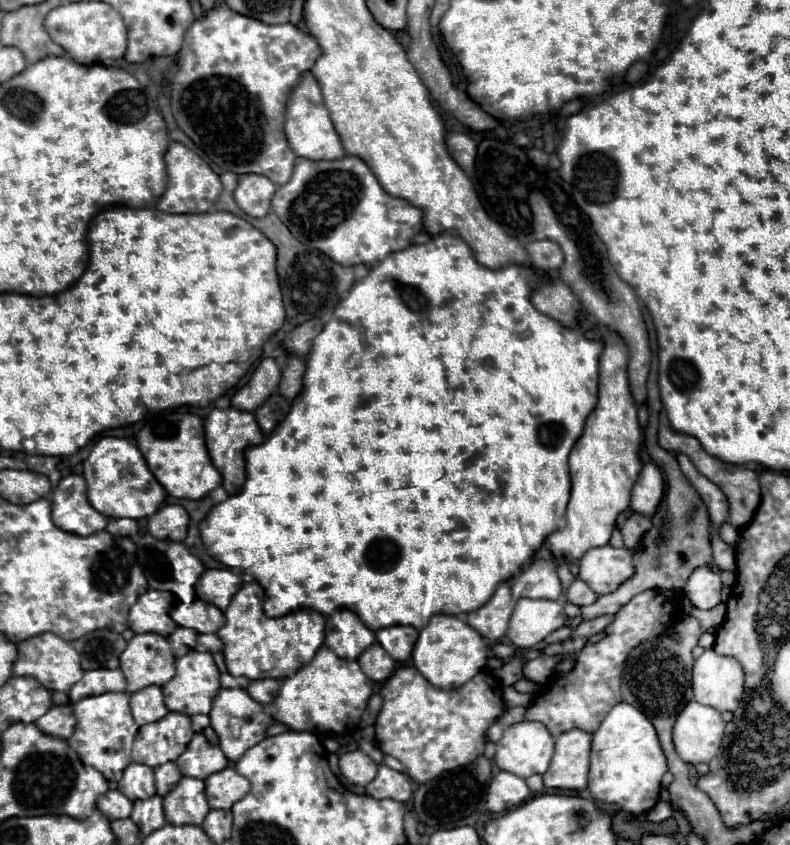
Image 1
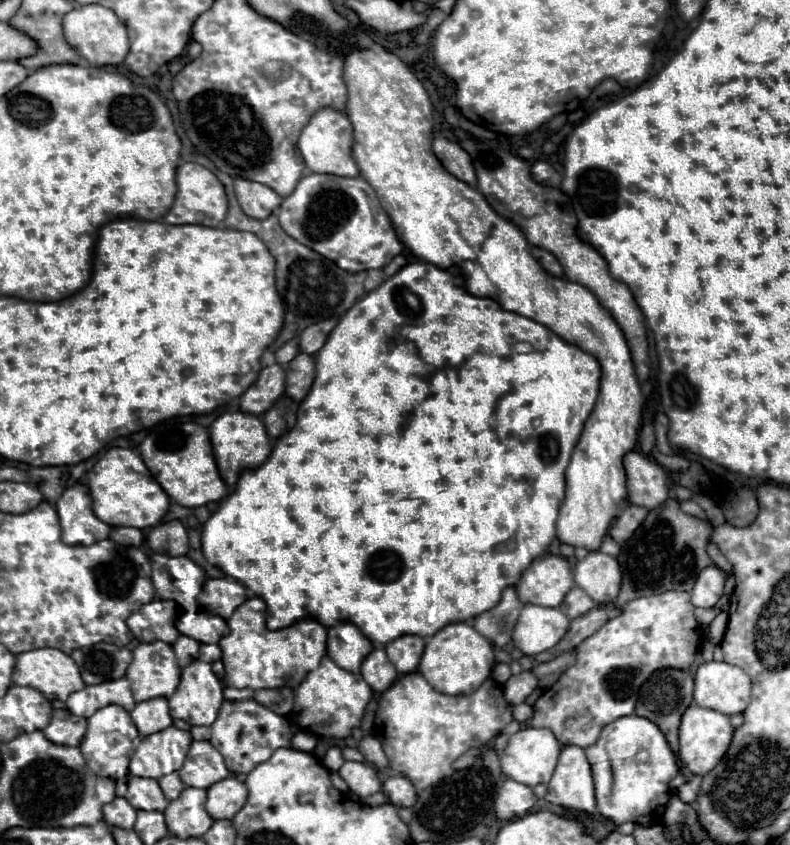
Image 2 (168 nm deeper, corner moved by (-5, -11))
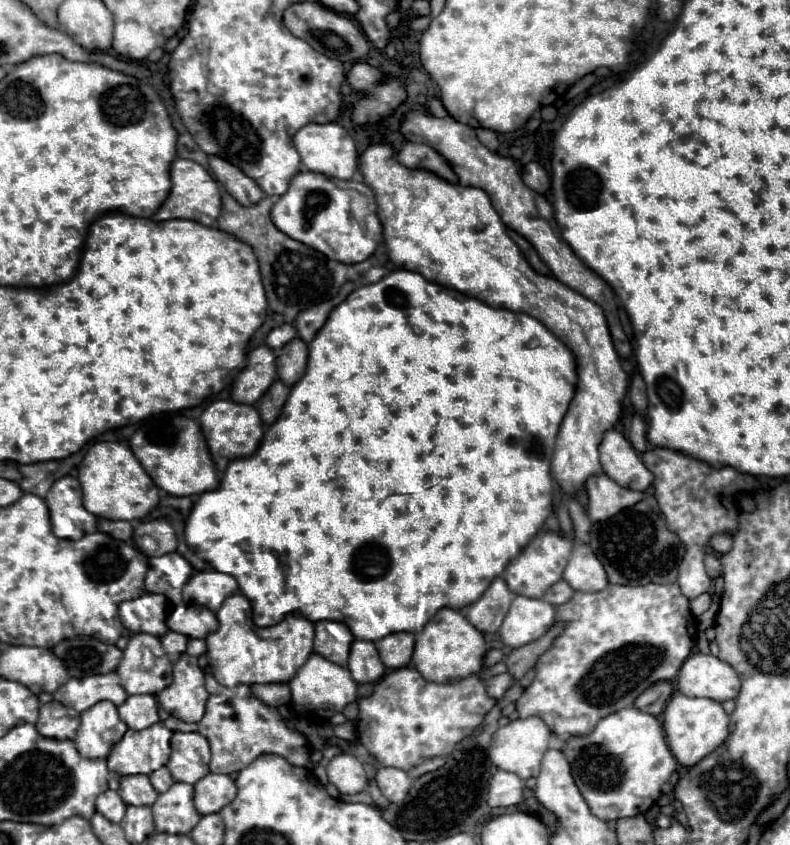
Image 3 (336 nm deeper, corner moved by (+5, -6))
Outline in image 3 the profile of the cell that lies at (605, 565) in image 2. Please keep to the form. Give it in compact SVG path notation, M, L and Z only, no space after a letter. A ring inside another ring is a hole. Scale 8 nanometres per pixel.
M586 543L574 547L572 559L564 569L564 581L568 581L574 591L600 591L608 585L604 567Z

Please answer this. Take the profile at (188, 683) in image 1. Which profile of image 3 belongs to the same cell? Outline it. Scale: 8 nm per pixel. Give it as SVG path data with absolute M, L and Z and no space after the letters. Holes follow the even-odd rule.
M182 653L174 663L174 681L158 693L158 701L168 715L186 723L198 723L204 715L206 699L204 673L198 667L196 657Z

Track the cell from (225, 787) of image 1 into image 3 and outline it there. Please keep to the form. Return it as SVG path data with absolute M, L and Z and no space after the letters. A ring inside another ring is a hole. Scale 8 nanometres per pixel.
M208 773L194 785L194 803L200 815L218 813L236 797L236 785L230 775Z

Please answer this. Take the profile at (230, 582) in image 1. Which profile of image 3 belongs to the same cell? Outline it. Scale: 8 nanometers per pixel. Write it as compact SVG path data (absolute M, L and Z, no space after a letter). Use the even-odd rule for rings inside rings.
M198 571L186 581L182 589L182 599L184 603L194 603L208 607L210 611L218 611L222 601L236 591L238 583L232 575L220 571Z

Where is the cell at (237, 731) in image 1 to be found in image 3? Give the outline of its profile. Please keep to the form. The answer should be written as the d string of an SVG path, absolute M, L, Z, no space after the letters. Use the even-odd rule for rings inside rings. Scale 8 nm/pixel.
M210 695L206 703L206 713L198 723L198 733L204 735L210 743L212 773L236 773L264 753L276 753L284 757L290 765L300 765L308 769L314 767L314 763L310 761L310 747L306 737L302 733L288 729L286 721L280 717L276 707L264 705L256 697L240 699L240 697Z

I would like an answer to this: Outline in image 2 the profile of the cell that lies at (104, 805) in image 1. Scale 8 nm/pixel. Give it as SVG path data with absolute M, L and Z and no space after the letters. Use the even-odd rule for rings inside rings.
M114 798L110 804L104 806L104 820L110 826L132 828L136 822L136 810L124 798Z

